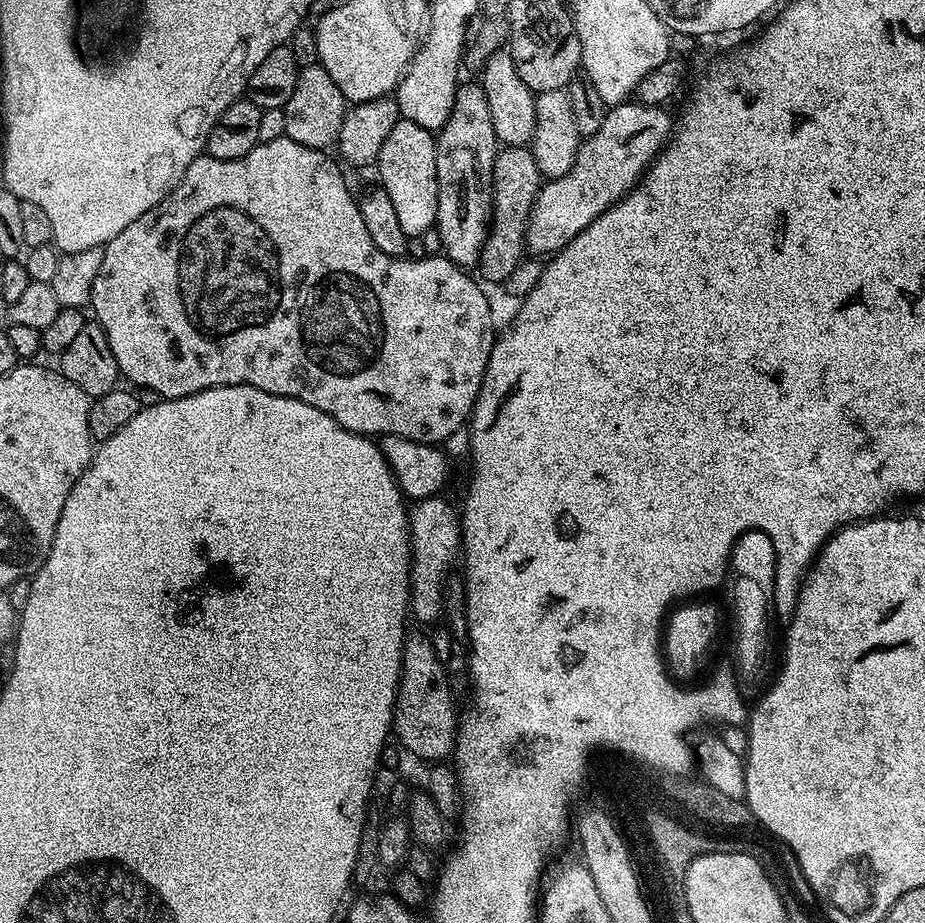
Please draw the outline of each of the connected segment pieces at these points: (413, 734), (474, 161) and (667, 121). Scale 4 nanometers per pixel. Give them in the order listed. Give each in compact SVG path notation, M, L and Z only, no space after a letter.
M424 634L423 636L409 635L404 641L404 657L402 658L402 666L400 667L400 685L396 691L396 708L392 711L392 726L394 729L395 739L396 736L398 739L400 739L400 741L398 741L399 747L414 751L420 758L427 762L447 761L449 757L453 755L456 747L456 729L458 727L458 712L456 716L456 704L454 701L452 701L452 699L454 699L454 693L448 683L448 673L446 671L445 661L438 658L429 637Z
M464 82L456 89L454 110L450 110L446 126L435 137L438 214L434 228L440 234L443 255L460 268L472 270L479 265L484 243L488 241L492 222L492 171L498 151L490 106L486 106L486 94L479 83Z
M625 102L613 104L605 111L602 126L598 126L598 134L587 137L581 143L576 155L576 165L562 174L562 178L541 183L528 219L528 228L524 231L529 253L559 252L578 233L586 230L586 226L590 226L594 218L614 206L640 183L644 171L672 139L674 116L667 110L664 106Z

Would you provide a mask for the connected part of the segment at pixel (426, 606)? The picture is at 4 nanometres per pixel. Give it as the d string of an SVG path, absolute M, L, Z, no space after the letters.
M437 494L417 500L408 514L408 532L412 536L412 598L410 612L422 623L432 626L443 613L442 586L449 579L452 563L457 563L462 552L462 520L456 512Z

